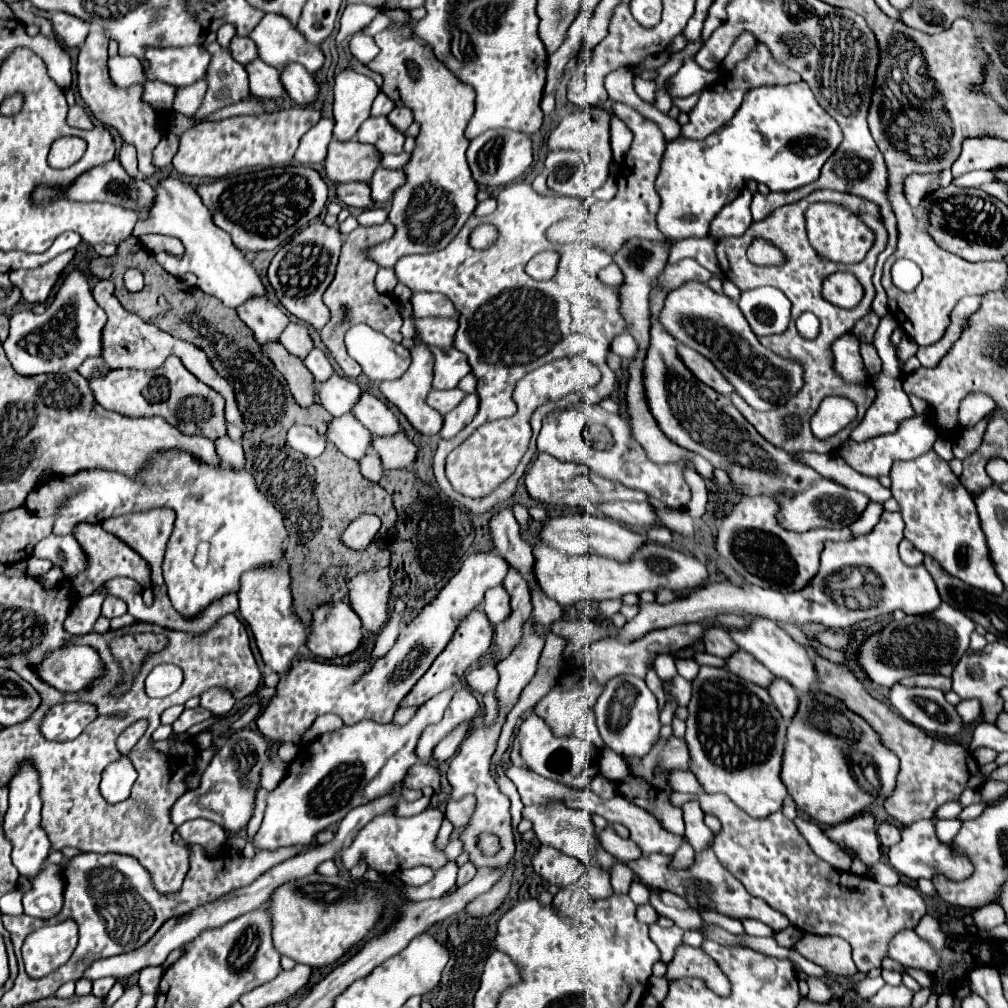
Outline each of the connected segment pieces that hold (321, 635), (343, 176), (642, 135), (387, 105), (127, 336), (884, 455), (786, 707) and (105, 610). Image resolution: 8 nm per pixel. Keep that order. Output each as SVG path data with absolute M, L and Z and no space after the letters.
M324 604L314 612L308 648L316 656L338 658L352 654L360 648L362 640L362 622L348 604Z
M332 140L326 156L326 174L334 182L368 182L380 166L382 154L358 140Z
M612 102L614 114L632 130L634 140L630 150L624 156L624 162L620 166L620 174L616 176L616 186L618 194L610 202L596 200L594 196L586 198L582 202L580 212L566 220L558 222L548 230L548 238L552 242L586 242L596 248L602 248L610 256L622 248L630 238L642 238L642 240L652 240L652 242L670 242L662 232L658 232L656 226L656 214L660 208L660 196L654 190L654 180L660 172L660 160L666 150L666 138L656 126L656 122L644 118L638 110L622 104L622 102Z
M380 92L380 94L376 96L374 104L372 104L372 114L374 114L374 116L378 116L378 114L388 114L392 108L394 108L394 102L388 100L388 98L384 96L384 92Z
M105 279L100 280L96 288L92 290L94 300L98 302L98 306L100 306L100 308L106 312L106 316L108 316L108 324L106 324L106 328L104 328L104 334L102 334L102 342L104 342L102 358L106 360L106 364L108 364L112 370L116 370L116 368L154 370L154 368L162 366L168 356L176 354L176 356L182 360L182 364L184 364L198 380L202 380L204 384L212 386L216 392L220 392L220 394L226 398L226 420L228 420L230 424L242 426L242 414L240 414L238 404L236 404L236 400L234 400L234 388L232 388L232 384L230 384L226 378L222 378L222 376L218 376L218 372L214 372L214 368L212 368L208 356L206 356L200 348L196 348L194 344L188 344L188 342L180 340L180 338L174 338L174 336L166 334L164 330L142 322L136 314L130 314L128 310L124 310L124 308L120 306L120 302L114 298L114 290L115 286L113 282Z
M914 416L906 422L900 424L898 432L896 434L886 434L886 436L876 436L872 440L866 440L862 444L854 442L854 440L848 440L842 448L840 448L840 456L860 474L866 474L866 476L872 476L872 478L880 478L880 476L890 476L890 470L892 470L892 464L896 460L914 460L922 454L926 454L932 444L936 442L938 438L938 430L934 428L932 420L928 416Z
M780 678L774 680L774 684L770 686L768 692L770 692L770 696L772 696L778 712L786 720L792 720L794 714L796 714L796 710L798 710L798 692L790 684L786 684L784 680L780 680Z
M108 596L108 598L104 600L104 606L102 606L102 616L106 616L106 618L116 618L116 616L126 614L126 610L128 610L128 606L126 606L124 600L114 598L114 596Z

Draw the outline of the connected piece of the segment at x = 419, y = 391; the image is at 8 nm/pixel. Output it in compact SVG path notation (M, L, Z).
M418 332L414 334L414 340L416 340L416 346L410 348L410 354L412 354L412 364L410 368L398 378L398 380L392 380L392 382L380 382L378 384L378 390L394 404L398 406L398 410L410 420L410 424L422 432L422 434L438 434L440 428L442 428L442 416L438 412L434 412L434 408L430 408L426 404L426 396L432 388L432 374L434 374L434 356L428 348L426 342L420 340Z

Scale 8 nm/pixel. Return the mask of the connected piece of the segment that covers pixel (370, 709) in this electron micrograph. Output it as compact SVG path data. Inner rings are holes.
M496 550L468 556L462 568L440 590L438 598L432 600L400 632L394 648L384 658L376 660L370 672L366 672L368 660L350 666L334 666L316 660L302 660L302 664L292 664L290 672L280 678L274 698L262 708L262 714L256 718L260 734L278 742L300 744L302 734L312 726L316 716L328 712L338 714L344 724L356 724L360 720L392 722L402 698L412 690L420 676L432 666L434 658L450 642L458 620L484 600L484 592L488 588L502 584L508 568L508 562Z

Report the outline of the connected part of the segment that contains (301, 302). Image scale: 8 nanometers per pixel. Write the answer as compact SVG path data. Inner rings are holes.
M324 222L308 224L300 234L296 234L288 244L284 244L270 262L268 280L276 290L282 306L296 318L322 330L330 320L330 310L322 302L322 294L334 280L338 256L342 248L342 234L338 228L330 228Z

